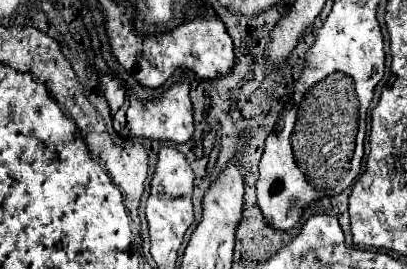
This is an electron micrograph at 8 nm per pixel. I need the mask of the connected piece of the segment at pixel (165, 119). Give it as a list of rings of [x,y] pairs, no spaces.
[[[102,74],[100,77],[100,86],[102,93],[105,93],[109,107],[111,107],[111,115],[113,115],[113,127],[119,135],[125,137],[151,137],[151,139],[165,139],[165,141],[173,141],[173,143],[187,143],[189,137],[193,135],[193,107],[191,107],[191,99],[189,99],[189,81],[183,75],[183,79],[175,85],[171,85],[159,99],[155,101],[145,101],[141,103],[141,99],[137,97],[129,97],[125,95],[125,89],[119,87],[119,79],[109,74]]]

